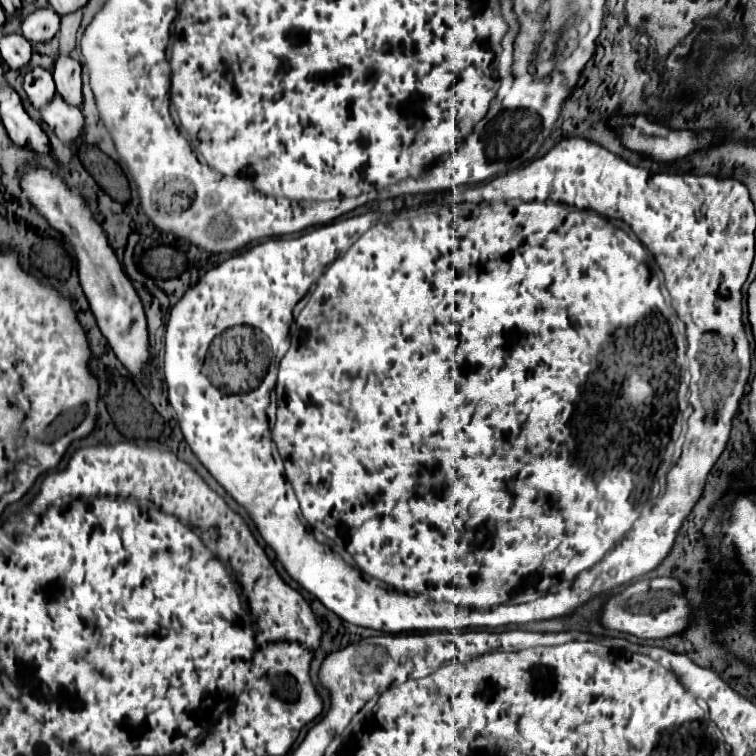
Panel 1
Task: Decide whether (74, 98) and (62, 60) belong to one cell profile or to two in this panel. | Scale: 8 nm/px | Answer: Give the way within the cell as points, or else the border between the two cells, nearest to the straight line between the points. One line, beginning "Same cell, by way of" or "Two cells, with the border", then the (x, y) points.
Same cell, by way of (64, 79)

